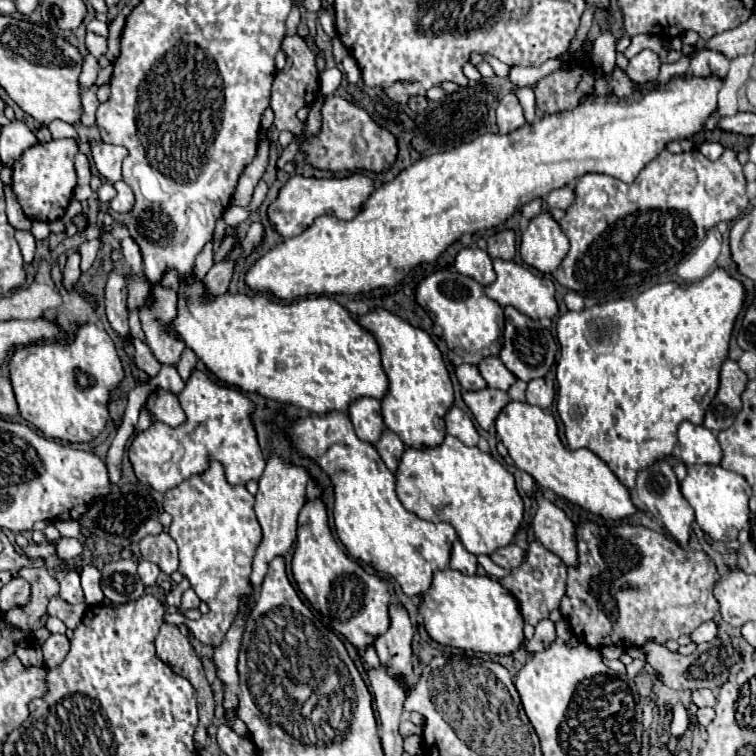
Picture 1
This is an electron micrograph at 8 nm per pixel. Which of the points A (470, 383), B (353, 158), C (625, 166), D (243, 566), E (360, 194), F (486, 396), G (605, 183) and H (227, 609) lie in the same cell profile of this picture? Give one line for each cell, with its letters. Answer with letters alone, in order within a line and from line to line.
A
B
C
D H
E
F
G

